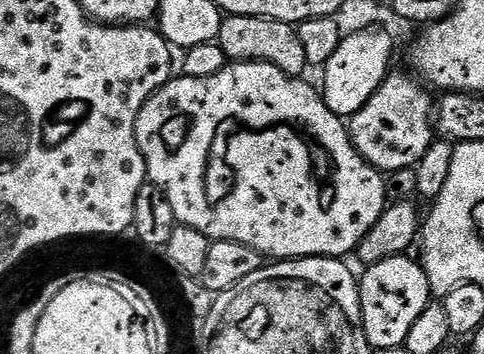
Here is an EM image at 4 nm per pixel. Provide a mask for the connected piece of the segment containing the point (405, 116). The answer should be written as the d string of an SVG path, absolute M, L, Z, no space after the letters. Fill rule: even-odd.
M388 74L377 93L373 93L367 104L349 119L351 144L355 146L356 153L380 173L410 172L421 157L425 157L433 142L433 99L431 103L426 86L407 75Z

